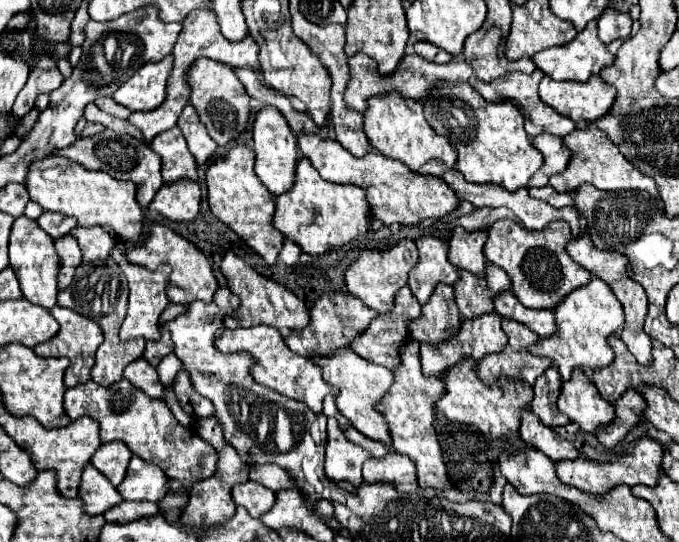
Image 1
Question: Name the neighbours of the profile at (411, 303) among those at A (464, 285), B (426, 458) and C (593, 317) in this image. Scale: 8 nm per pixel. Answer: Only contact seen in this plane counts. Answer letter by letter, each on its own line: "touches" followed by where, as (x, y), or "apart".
A: apart
B: touches (400, 354)
C: apart

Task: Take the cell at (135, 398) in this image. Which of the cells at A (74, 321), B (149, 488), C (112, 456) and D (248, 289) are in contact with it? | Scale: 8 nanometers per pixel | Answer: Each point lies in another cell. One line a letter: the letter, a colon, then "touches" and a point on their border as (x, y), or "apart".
A: touches (78, 384)
B: touches (154, 464)
C: touches (121, 443)
D: apart

